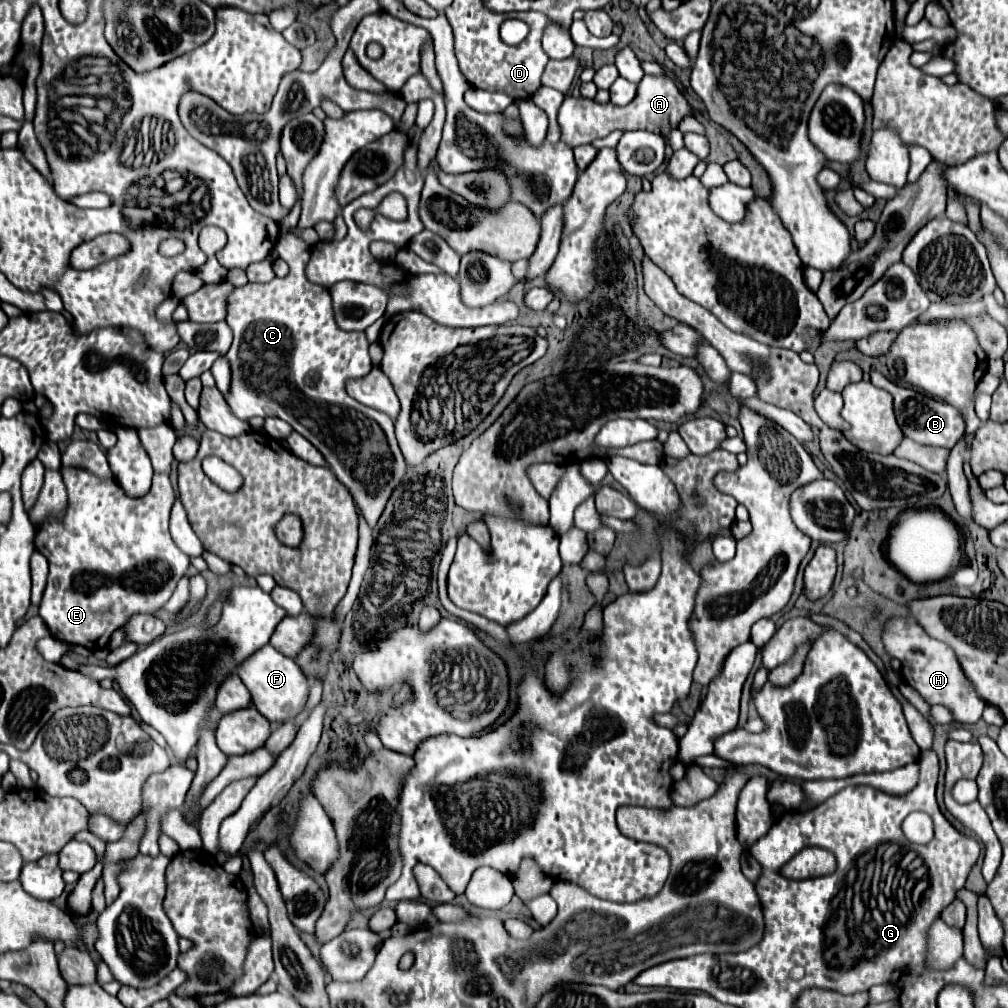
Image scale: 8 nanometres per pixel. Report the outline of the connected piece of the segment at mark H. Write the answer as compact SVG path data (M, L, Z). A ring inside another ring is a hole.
M912 618L890 620L884 632L884 646L892 658L898 658L902 662L904 682L916 688L926 702L950 708L954 720L960 724L974 724L982 718L986 702L972 690L956 660L956 654L944 642L930 638Z

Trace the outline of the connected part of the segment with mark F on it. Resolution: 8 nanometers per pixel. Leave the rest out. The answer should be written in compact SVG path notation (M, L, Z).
M270 644L264 646L262 650L258 650L256 654L252 654L244 662L244 666L238 668L238 676L242 678L242 682L250 690L254 708L264 718L268 718L270 722L282 724L286 720L292 720L306 706L306 700L308 700L308 678L304 678L304 672L300 670L300 666L296 666L296 662L292 658L282 656Z

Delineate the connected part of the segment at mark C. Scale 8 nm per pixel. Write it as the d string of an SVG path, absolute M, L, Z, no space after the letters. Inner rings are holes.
M288 232L278 238L274 250L288 263L288 276L274 278L266 284L246 284L234 290L228 298L226 322L234 332L234 342L226 354L232 364L232 388L226 396L228 406L240 420L246 422L254 416L276 416L288 422L298 434L320 450L336 478L352 494L368 526L376 528L380 512L384 512L392 490L406 474L406 460L394 436L394 422L386 414L356 402L344 390L348 378L360 378L372 370L368 354L370 342L364 338L364 332L340 330L332 314L332 296L328 288L306 278L306 264L312 256L310 244L306 244L298 234Z

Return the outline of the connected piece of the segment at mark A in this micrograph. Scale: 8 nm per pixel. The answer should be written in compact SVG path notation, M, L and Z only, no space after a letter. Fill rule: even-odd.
M668 74L660 76L644 76L640 80L640 88L636 98L628 106L616 106L612 102L600 104L596 100L584 98L584 96L570 96L564 100L558 112L558 124L560 124L560 140L576 148L580 144L590 144L598 138L606 138L614 130L648 130L660 136L666 136L670 130L678 128L678 122L686 116L692 114L690 104L686 98L680 94L676 82Z

